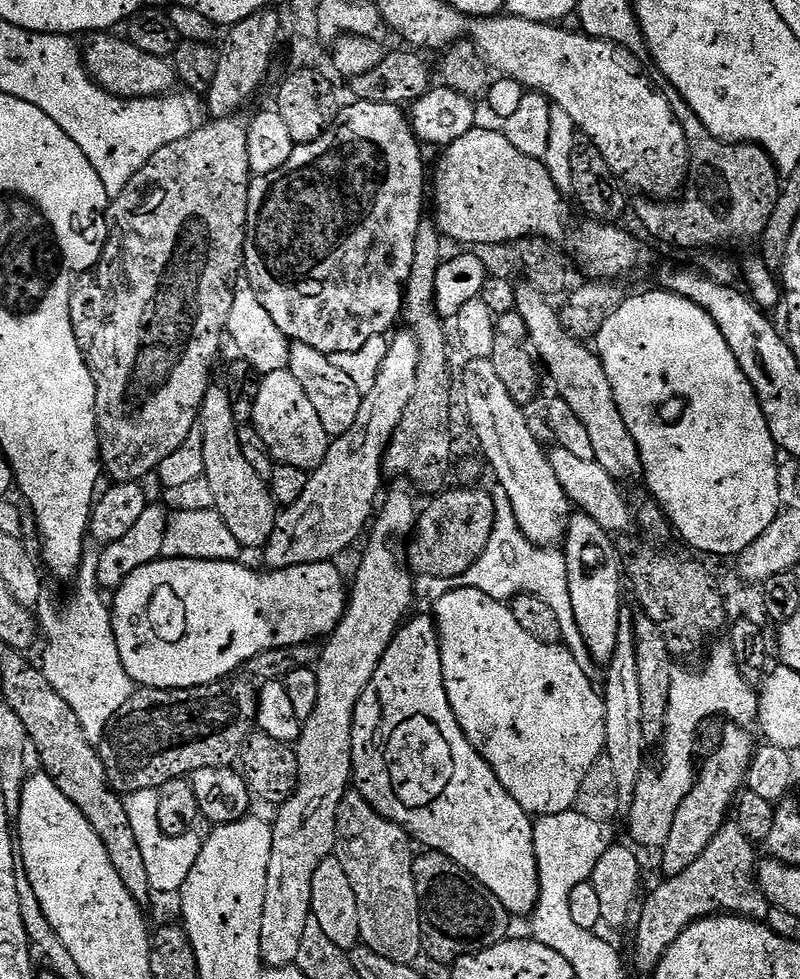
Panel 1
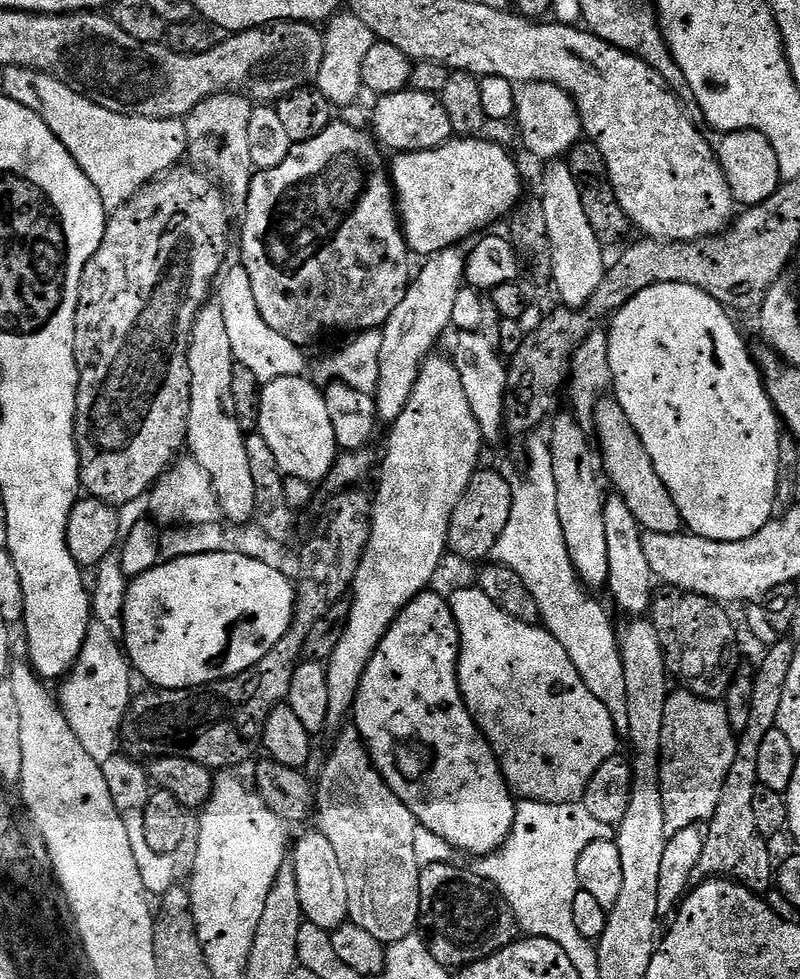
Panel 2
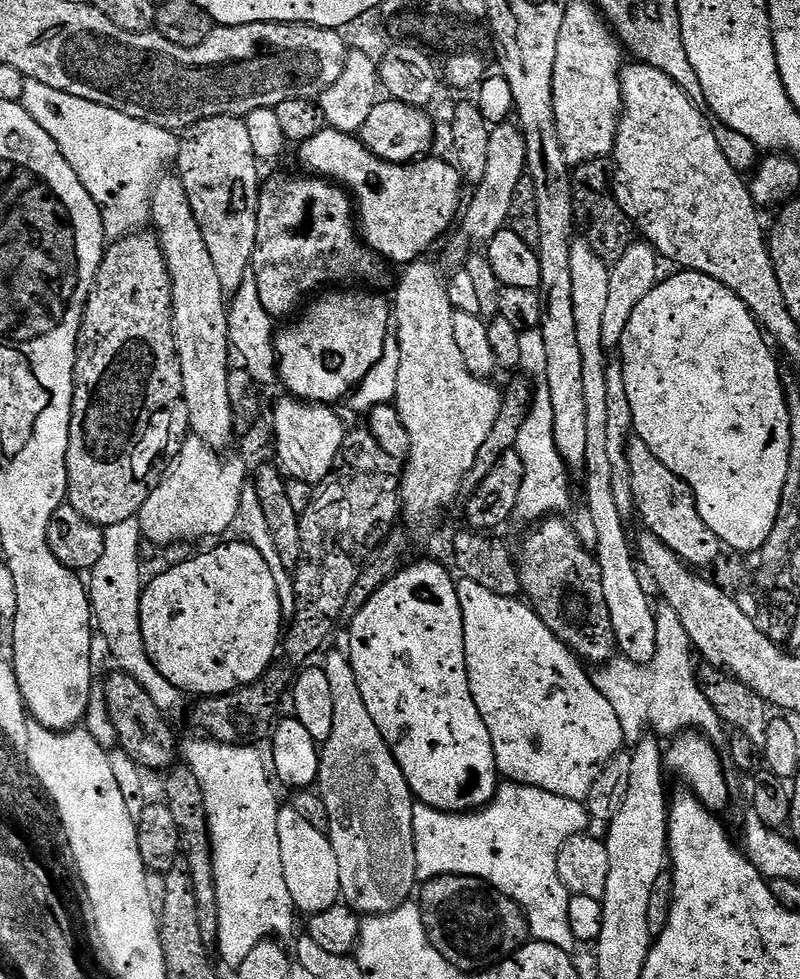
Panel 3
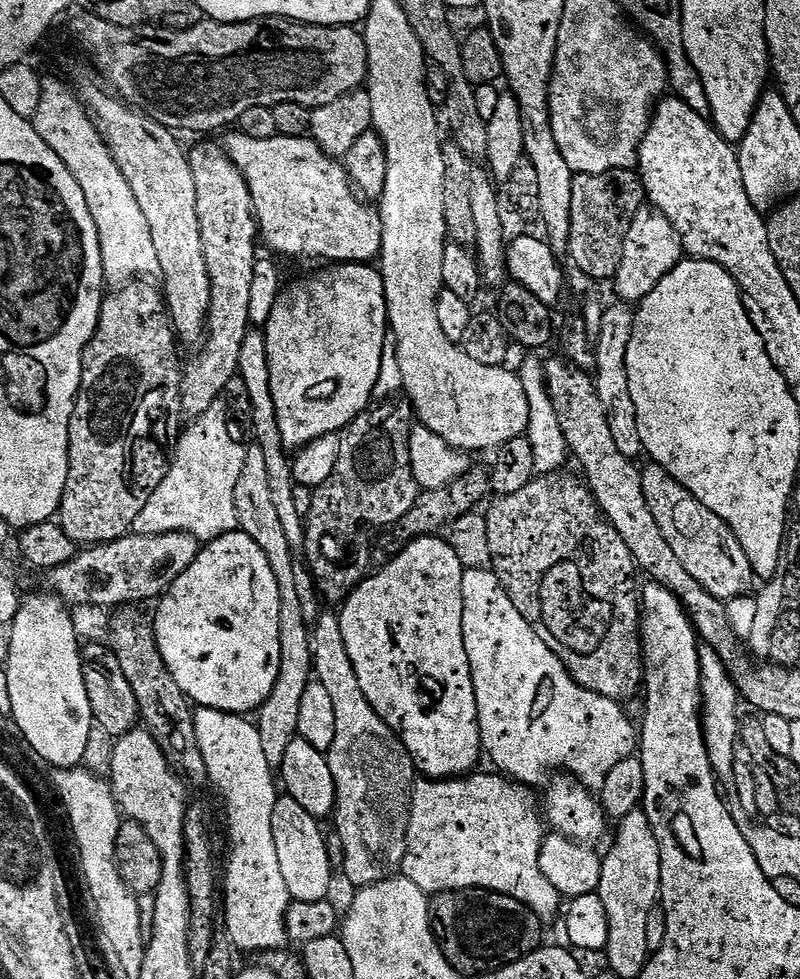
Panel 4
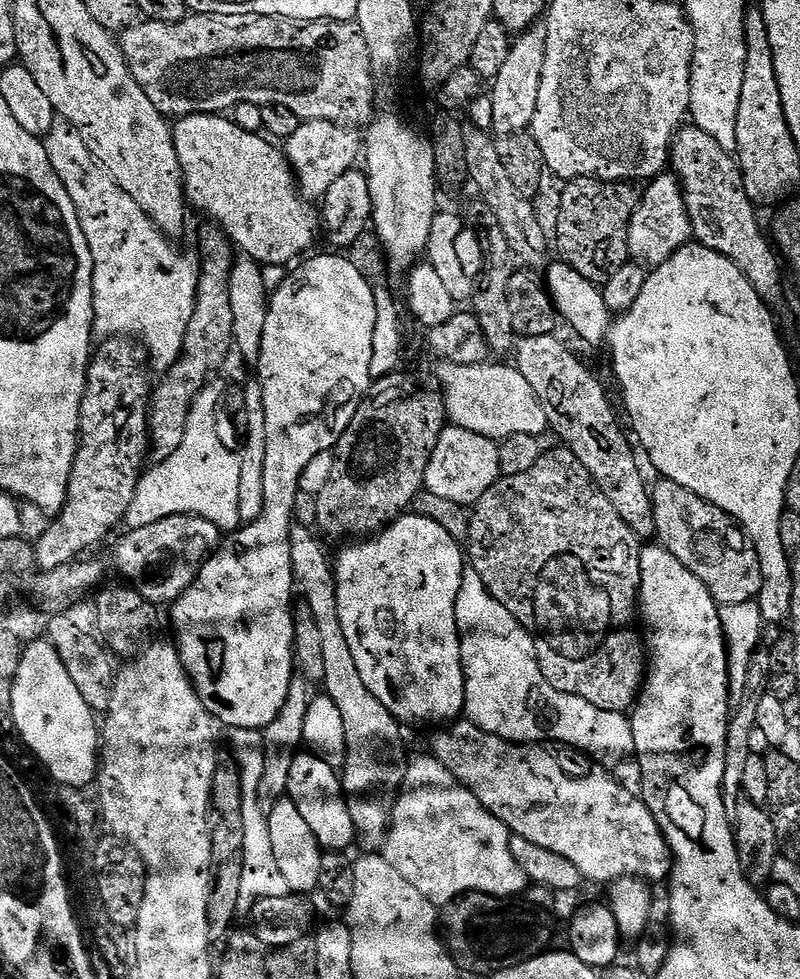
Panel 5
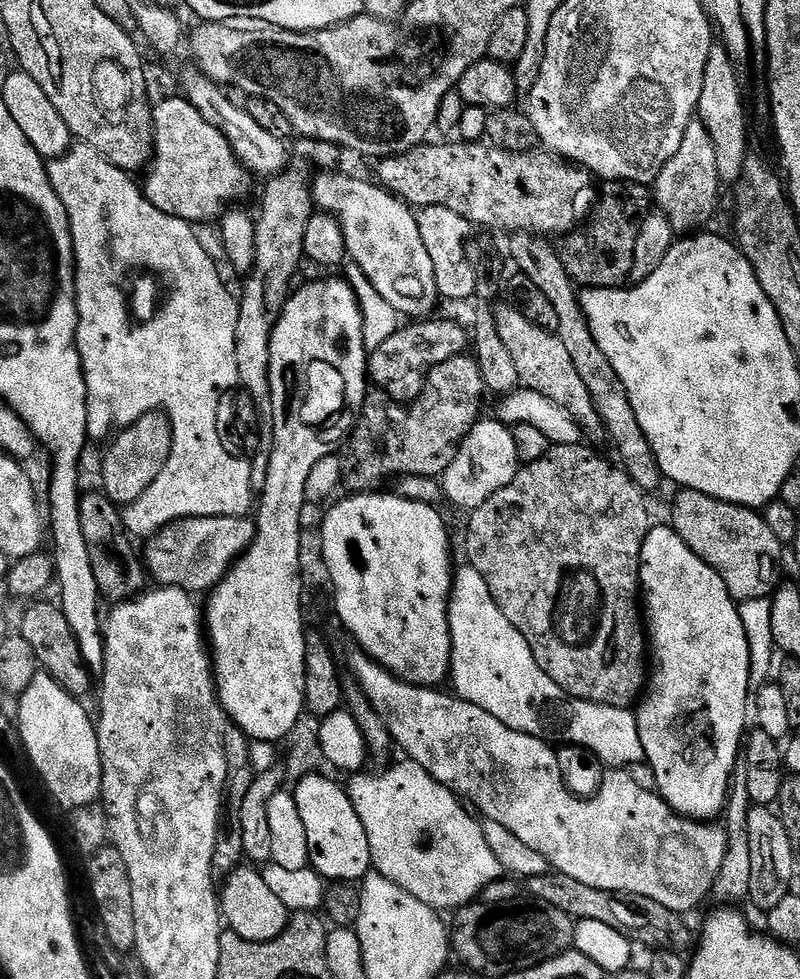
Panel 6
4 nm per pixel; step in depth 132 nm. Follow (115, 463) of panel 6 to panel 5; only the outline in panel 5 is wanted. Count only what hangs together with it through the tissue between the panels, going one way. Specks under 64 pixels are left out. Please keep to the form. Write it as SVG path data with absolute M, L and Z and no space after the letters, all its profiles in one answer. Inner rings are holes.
M208 226L208 229L201 234L200 256L198 255L200 281L198 282L194 318L190 318L190 330L186 330L186 342L178 362L163 373L161 380L164 381L155 385L150 397L148 431L150 433L150 460L153 465L161 464L163 460L169 460L171 456L179 453L182 446L182 438L186 434L186 422L192 413L193 404L196 403L196 395L215 377L212 375L227 362L228 355L233 355L234 313L230 310L230 274L234 263L232 252L234 253L234 245L221 228Z

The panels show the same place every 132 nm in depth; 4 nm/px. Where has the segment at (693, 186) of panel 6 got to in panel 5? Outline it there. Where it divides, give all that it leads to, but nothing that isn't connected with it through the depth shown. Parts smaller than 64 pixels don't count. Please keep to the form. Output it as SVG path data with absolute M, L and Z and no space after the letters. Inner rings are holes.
M661 174L647 185L639 197L628 231L628 255L645 266L666 262L692 239L692 223L686 210L684 190L672 174Z

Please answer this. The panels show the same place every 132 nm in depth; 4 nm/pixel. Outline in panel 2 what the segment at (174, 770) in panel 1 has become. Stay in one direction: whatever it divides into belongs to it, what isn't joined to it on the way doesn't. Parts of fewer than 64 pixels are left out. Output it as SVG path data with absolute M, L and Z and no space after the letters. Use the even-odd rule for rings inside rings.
M344 490L333 502L333 512L324 520L324 529L299 553L302 562L302 574L298 581L298 611L288 628L288 633L280 639L278 646L266 654L248 672L231 676L225 680L216 680L212 684L204 684L200 688L156 688L144 692L132 700L127 716L124 718L122 740L127 751L133 757L155 758L157 756L181 756L190 758L202 766L213 770L236 770L257 751L261 751L264 742L266 722L275 708L281 707L290 694L290 684L294 682L294 670L304 656L306 638L310 630L314 630L319 620L327 616L328 611L341 603L349 595L352 583L356 581L358 566L362 562L362 554L370 542L372 533L373 497L360 490Z

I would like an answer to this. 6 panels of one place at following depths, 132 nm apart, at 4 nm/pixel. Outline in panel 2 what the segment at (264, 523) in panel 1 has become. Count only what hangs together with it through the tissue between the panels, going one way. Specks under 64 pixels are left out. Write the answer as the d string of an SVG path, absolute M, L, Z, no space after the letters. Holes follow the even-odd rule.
M219 303L205 304L203 311L195 322L192 331L192 345L188 351L190 362L190 422L188 423L187 451L191 459L196 460L210 474L214 482L214 490L218 494L220 508L225 517L233 525L247 524L256 515L255 482L253 467L247 454L246 433L236 417L234 410L234 366L237 363L232 356L229 331L226 330L226 320Z

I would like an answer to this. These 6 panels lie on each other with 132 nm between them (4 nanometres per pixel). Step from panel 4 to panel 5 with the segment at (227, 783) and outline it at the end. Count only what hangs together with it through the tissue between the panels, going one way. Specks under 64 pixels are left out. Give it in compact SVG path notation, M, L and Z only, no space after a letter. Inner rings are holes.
M237 728L231 733L232 752L238 770L242 774L242 822L246 830L246 846L242 858L242 874L240 875L240 906L251 909L253 903L264 898L282 898L291 893L282 870L278 870L278 861L274 859L274 845L270 843L270 830L266 819L266 810L261 807L258 794L259 783L262 782L264 761L264 733L260 730Z

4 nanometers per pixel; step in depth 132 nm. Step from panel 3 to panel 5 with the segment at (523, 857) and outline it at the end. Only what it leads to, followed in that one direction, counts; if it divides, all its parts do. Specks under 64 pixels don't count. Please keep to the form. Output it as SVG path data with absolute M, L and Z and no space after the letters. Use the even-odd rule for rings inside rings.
M413 755L408 762L404 786L396 798L392 824L384 839L382 855L398 874L402 874L423 897L437 906L449 904L466 892L485 892L501 898L516 898L527 891L530 881L522 866L514 862L514 854L510 850L512 837L505 824L487 812L482 802L474 798L472 791L458 783L435 756Z

